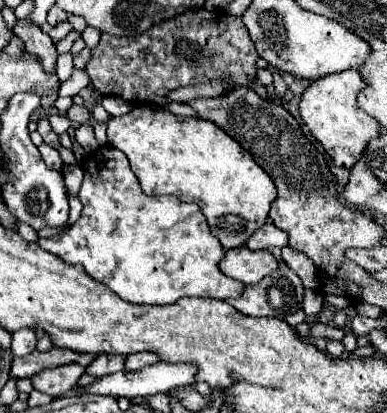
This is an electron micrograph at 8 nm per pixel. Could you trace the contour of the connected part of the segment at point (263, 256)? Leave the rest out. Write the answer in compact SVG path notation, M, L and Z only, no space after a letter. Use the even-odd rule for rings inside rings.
M243 246L227 250L219 262L219 270L243 284L255 284L277 270L277 260L267 250L249 250Z

